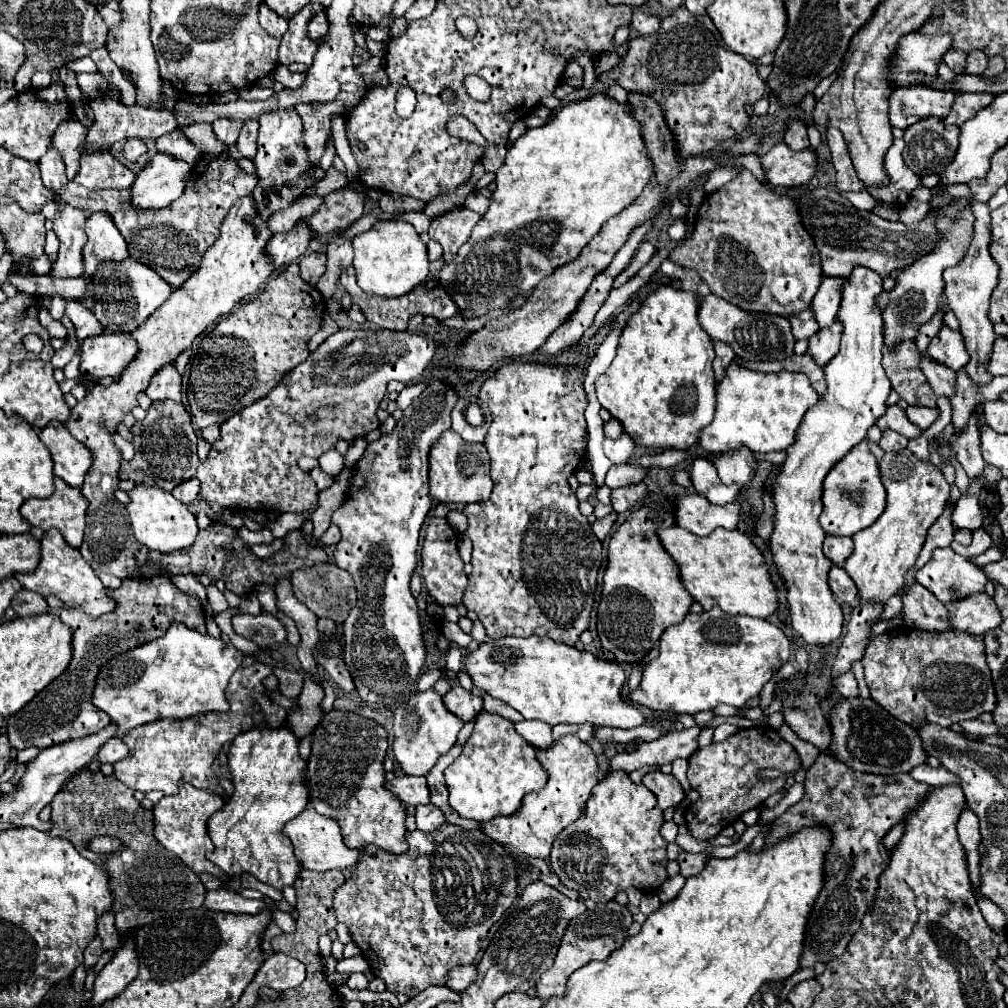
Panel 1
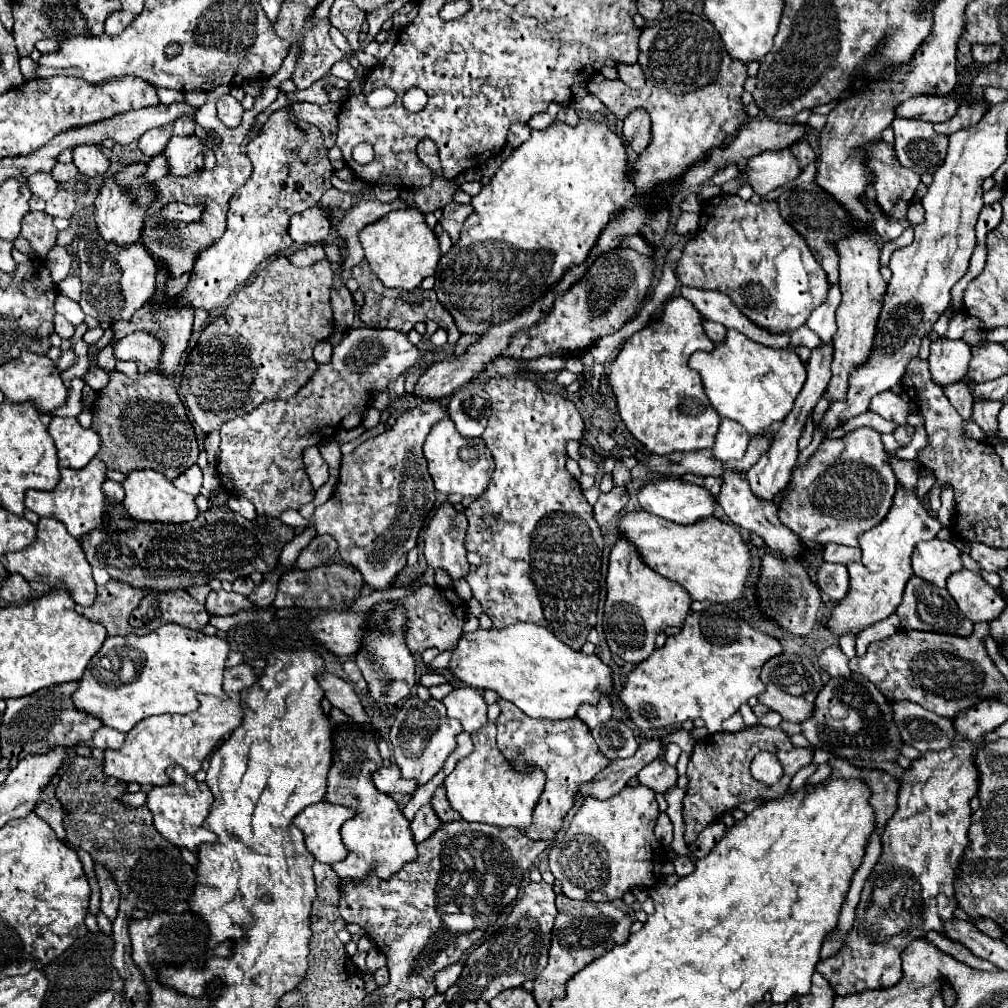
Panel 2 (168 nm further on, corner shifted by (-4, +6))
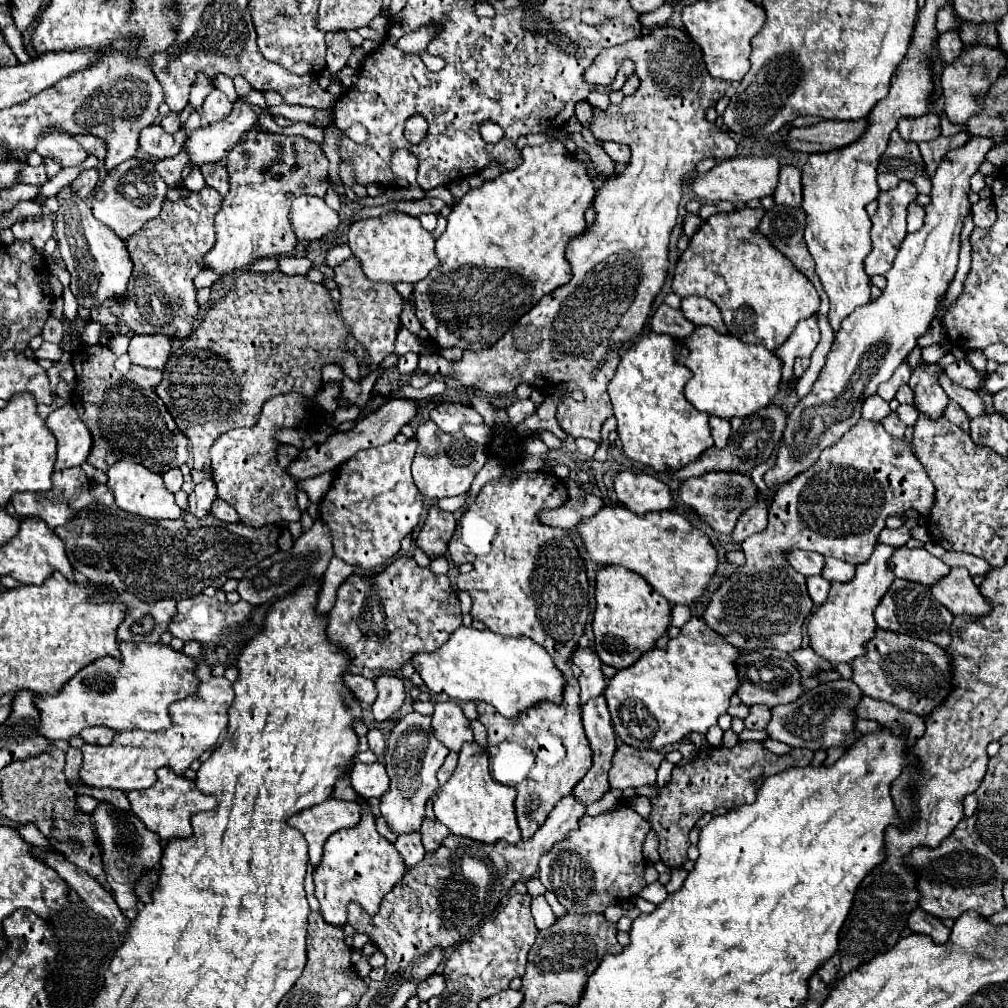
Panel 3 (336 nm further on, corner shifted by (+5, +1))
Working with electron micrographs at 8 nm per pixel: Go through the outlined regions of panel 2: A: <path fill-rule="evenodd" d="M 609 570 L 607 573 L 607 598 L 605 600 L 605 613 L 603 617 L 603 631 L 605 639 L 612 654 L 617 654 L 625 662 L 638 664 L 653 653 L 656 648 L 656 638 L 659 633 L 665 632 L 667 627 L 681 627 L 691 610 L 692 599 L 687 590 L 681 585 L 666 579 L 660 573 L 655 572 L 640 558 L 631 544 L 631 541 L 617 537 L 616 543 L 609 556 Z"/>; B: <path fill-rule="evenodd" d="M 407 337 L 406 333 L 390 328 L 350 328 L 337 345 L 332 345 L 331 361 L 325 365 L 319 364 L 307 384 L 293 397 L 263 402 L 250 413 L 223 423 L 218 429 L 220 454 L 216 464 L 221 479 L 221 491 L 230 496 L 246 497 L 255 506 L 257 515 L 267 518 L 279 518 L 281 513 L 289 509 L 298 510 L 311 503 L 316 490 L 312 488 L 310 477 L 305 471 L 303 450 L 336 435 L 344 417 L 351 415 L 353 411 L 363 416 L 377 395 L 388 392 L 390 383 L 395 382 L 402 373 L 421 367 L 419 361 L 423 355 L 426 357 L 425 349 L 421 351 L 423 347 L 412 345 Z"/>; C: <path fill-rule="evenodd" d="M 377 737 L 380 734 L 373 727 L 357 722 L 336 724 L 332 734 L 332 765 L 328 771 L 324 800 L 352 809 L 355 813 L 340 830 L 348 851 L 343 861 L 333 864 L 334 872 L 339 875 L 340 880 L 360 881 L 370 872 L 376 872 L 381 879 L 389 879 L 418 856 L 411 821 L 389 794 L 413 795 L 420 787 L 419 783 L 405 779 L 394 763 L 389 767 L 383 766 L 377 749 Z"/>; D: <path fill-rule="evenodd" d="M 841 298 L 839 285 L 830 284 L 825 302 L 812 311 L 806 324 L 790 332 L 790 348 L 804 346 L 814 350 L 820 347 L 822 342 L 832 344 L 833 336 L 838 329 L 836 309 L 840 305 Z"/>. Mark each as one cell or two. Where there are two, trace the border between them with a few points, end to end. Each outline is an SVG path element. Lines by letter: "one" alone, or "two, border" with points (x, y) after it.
A: one
B: one
C: two, border (383, 766), (380, 766), (372, 773), (371, 779), (377, 788), (388, 794)
D: two, border (806, 323), (814, 332), (822, 341)

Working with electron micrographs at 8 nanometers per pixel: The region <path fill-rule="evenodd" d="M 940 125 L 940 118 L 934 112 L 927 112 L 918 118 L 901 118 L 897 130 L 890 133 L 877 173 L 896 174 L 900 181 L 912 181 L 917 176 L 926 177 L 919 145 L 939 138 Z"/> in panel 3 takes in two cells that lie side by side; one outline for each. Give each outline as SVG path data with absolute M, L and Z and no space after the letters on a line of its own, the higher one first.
M927 112L918 118L901 118L897 125L899 136L904 142L919 144L934 142L939 138L940 118L934 112Z
M899 132L890 133L887 148L882 153L877 173L896 174L898 178L912 181L917 176L927 176L925 162L920 155L919 144L904 142Z

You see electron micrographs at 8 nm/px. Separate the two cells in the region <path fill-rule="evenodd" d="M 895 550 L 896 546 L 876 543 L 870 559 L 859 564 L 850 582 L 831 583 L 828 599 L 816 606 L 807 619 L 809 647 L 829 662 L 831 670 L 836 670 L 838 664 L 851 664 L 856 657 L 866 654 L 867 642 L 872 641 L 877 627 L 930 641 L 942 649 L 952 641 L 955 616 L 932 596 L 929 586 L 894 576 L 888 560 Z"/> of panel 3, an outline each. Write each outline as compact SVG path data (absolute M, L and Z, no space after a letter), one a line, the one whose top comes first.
M876 543L870 559L859 564L850 582L831 583L828 599L821 606L816 606L807 619L809 647L829 662L831 670L836 670L838 664L851 664L856 657L866 654L867 642L872 641L877 629L874 609L877 609L884 593L896 579L894 571L888 567L888 560L895 550L896 546Z
M896 578L884 593L877 609L874 609L874 617L879 628L909 634L914 638L930 641L942 649L947 648L952 641L951 629L955 616L932 596L929 586L919 582Z

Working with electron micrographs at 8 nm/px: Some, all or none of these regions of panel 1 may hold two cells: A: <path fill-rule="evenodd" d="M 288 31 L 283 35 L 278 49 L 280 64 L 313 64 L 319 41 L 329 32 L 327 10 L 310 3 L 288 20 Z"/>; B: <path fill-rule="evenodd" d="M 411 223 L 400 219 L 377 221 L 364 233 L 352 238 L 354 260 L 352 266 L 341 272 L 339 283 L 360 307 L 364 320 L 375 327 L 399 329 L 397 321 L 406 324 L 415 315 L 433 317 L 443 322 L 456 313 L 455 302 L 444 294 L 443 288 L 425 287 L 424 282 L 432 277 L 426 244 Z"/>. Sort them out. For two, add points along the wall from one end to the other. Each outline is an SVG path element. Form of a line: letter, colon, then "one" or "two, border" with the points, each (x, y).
A: two, border (322, 9), (308, 21), (306, 26), (306, 34), (318, 43)
B: two, border (352, 266), (358, 286), (372, 294), (398, 296), (423, 284)

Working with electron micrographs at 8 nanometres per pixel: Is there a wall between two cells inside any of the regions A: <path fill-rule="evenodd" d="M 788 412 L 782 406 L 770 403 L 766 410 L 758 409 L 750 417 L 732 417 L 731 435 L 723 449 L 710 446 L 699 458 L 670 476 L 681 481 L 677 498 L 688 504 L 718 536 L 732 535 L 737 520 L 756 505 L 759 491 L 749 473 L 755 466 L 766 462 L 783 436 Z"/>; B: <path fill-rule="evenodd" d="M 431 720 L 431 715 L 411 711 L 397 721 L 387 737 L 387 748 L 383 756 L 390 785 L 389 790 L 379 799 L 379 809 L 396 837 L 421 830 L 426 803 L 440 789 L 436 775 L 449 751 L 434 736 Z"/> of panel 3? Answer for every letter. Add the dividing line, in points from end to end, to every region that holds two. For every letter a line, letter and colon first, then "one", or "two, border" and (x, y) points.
A: two, border (748, 473), (734, 470), (706, 471), (681, 481)
B: one

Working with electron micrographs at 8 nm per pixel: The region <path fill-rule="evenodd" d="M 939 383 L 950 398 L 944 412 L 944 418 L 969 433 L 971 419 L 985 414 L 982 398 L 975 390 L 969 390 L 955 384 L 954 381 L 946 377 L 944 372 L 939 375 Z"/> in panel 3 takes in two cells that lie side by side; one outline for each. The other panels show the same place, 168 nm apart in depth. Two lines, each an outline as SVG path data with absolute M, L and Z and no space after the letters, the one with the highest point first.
M944 372L939 375L939 383L948 398L950 398L950 401L956 402L968 414L970 419L985 414L984 402L982 402L982 398L978 396L975 390L969 390L959 384L955 384L954 381L946 377Z
M949 401L948 407L946 407L944 412L944 418L946 418L950 423L960 427L964 432L969 433L971 419L956 402Z

